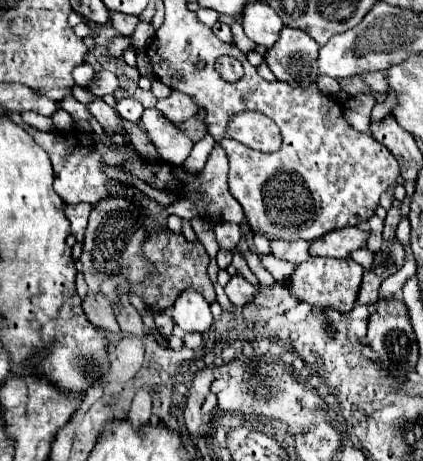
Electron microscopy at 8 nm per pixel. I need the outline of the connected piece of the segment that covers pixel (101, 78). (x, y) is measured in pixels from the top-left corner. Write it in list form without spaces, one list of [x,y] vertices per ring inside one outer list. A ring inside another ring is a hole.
[[[103,69],[103,71],[95,73],[95,79],[89,83],[89,89],[91,89],[97,97],[103,97],[103,95],[107,95],[107,93],[113,95],[113,93],[119,89],[119,81],[117,81],[115,73]]]

